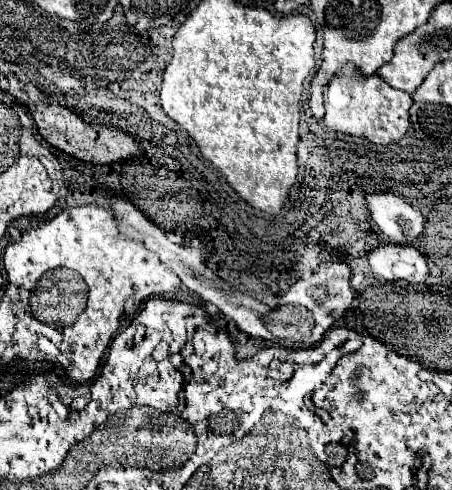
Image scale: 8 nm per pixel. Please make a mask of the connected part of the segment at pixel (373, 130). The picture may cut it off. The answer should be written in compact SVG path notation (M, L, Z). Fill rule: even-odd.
M347 64L339 70L339 74L331 80L325 90L325 126L327 128L350 135L362 137L377 145L397 144L407 128L409 128L409 108L411 96L405 92L393 90L385 84L377 74L363 80L355 66ZM379 106L379 108L377 108Z

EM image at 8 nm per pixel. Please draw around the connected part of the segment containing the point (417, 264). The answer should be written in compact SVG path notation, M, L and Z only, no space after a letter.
M379 246L369 252L369 264L373 274L385 280L405 280L419 284L429 276L423 254L413 246Z

